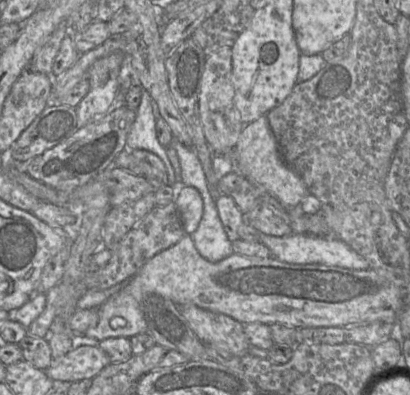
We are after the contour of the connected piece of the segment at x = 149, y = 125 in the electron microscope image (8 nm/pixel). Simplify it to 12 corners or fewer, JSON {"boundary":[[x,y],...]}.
{"boundary":[[142,89],[141,103],[127,136],[129,150],[159,156],[168,185],[181,186],[157,138],[152,98]]}

